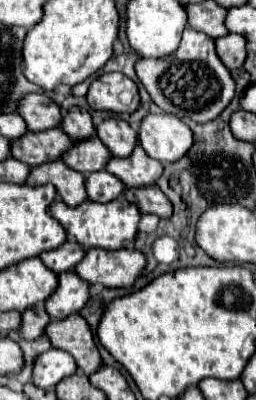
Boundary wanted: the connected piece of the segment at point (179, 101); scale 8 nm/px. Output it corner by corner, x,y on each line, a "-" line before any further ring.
192,28
184,30
180,46
172,56
152,58
152,60
140,58
134,64
134,70
138,80
152,96
154,104
178,118
208,122
212,118
218,118
218,114
230,104
234,96
234,80
230,76
230,70
220,62
214,50
214,40
208,38
204,32

